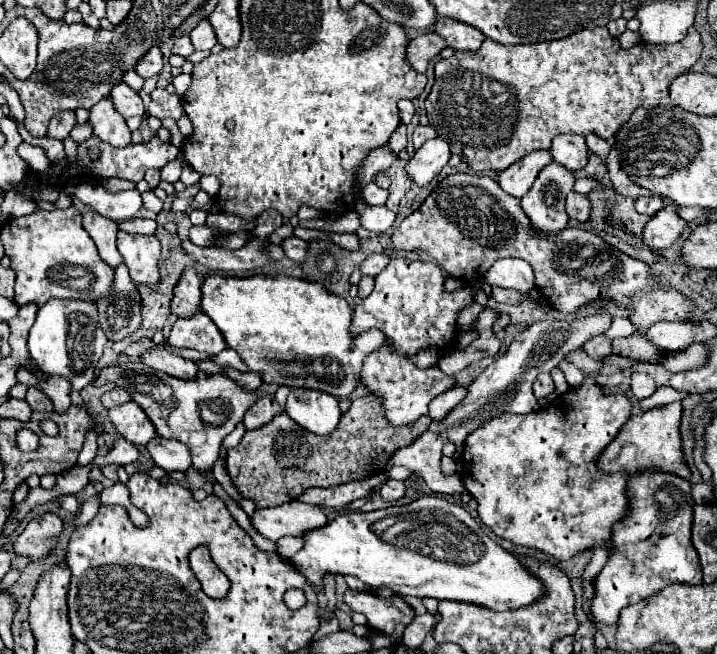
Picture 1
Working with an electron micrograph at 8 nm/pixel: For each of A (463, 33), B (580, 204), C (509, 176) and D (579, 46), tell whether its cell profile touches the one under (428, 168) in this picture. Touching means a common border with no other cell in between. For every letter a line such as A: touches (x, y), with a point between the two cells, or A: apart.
A: apart
B: apart
C: apart
D: touches (447, 141)

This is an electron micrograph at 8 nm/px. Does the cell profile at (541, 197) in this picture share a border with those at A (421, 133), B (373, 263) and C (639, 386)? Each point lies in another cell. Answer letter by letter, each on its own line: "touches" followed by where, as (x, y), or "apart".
A: apart
B: apart
C: apart

